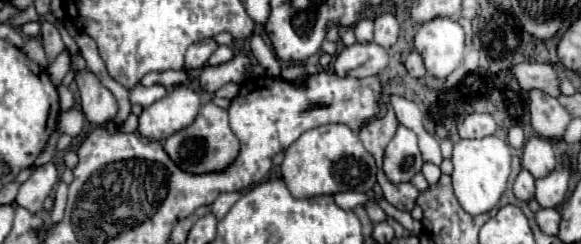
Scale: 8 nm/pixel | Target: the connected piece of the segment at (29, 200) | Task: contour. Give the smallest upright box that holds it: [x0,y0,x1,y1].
[16,162,60,212]

